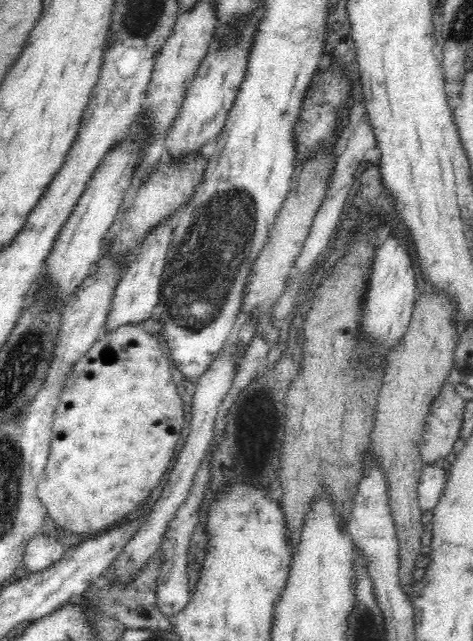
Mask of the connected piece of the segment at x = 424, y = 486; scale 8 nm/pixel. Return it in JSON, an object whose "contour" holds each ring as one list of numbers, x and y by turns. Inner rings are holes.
{"contour":[[441,463,424,464,417,488,419,505,423,511,433,510,447,483,447,470]]}

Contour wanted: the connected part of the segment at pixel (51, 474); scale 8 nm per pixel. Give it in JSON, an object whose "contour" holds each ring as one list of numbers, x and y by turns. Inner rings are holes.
{"contour":[[128,322,118,326,116,330,106,330,96,342,92,342,88,350,84,352,82,358,78,358,76,362,72,362,72,368,68,370,66,378,64,378,64,386,62,386,61,396,56,404,56,412,52,420,52,428,50,432,50,446,48,448,48,456,46,460,46,468,43,477,39,480,37,486,38,498,46,507,47,514,52,518,53,522,62,528,74,532,76,534,84,534,84,536,95,536,100,532,112,528,112,526,123,522,128,512,136,512,136,508,150,496,150,492,156,488,156,484,160,482,162,474,168,470,170,460,174,458,176,452,176,442,180,438,180,431,185,428,184,405,182,399,178,396,178,392,172,376,170,375,170,361,166,353,162,352,159,338,152,336,144,329,142,323]]}

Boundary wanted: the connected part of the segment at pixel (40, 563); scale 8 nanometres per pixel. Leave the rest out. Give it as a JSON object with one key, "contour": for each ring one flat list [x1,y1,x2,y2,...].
{"contour":[[50,533,44,542,36,542,34,550,30,548,30,542,28,542,23,554,22,572,40,572,40,570,48,568,52,563,62,558,65,550,66,546]]}

